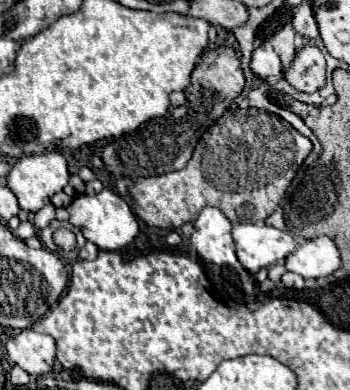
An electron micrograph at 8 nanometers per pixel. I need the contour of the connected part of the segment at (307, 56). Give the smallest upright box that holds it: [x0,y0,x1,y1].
[284,47,326,93]

